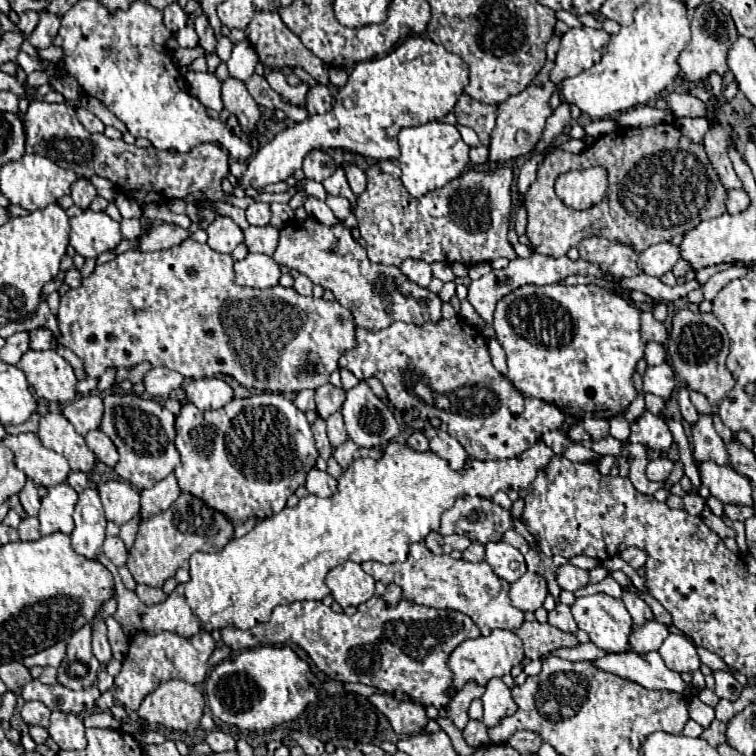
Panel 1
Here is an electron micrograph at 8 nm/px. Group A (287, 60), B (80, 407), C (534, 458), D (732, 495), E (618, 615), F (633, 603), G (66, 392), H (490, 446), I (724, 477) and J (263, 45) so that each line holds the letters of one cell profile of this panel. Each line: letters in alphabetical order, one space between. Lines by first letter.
A J
B
C
D I
E
F
G
H

